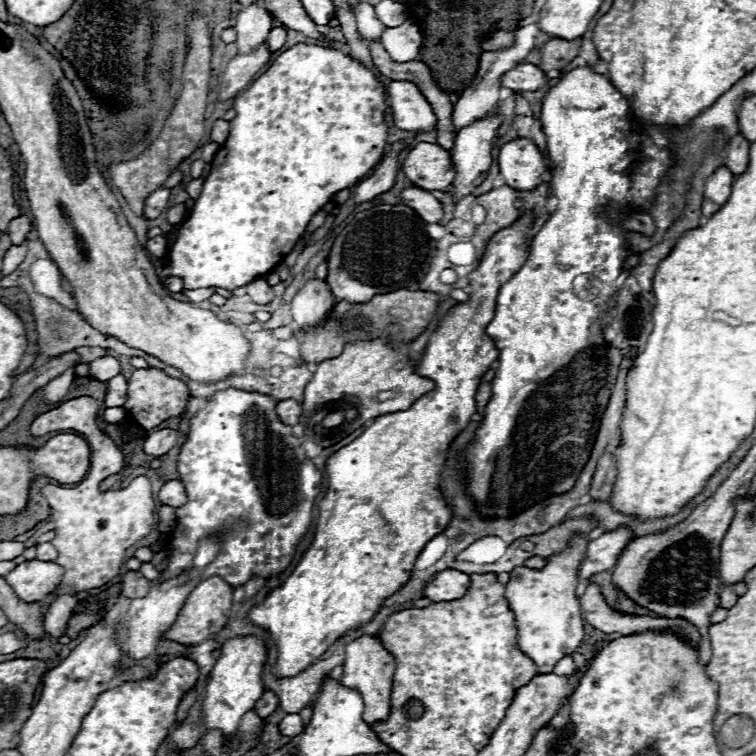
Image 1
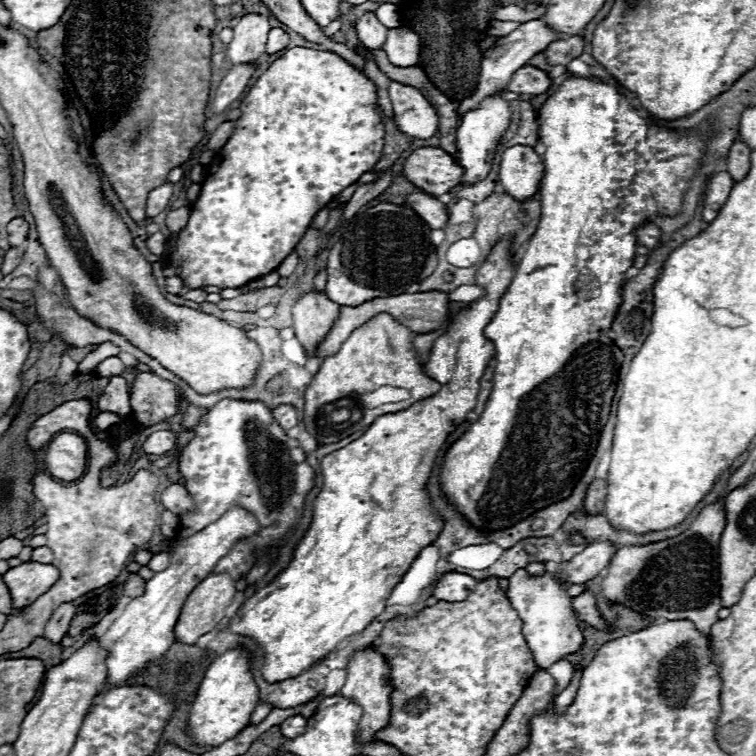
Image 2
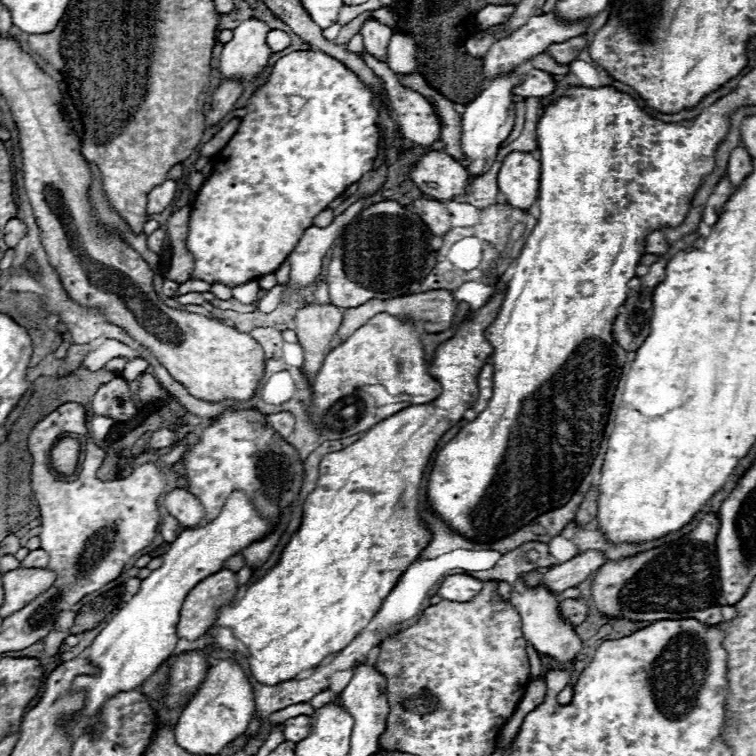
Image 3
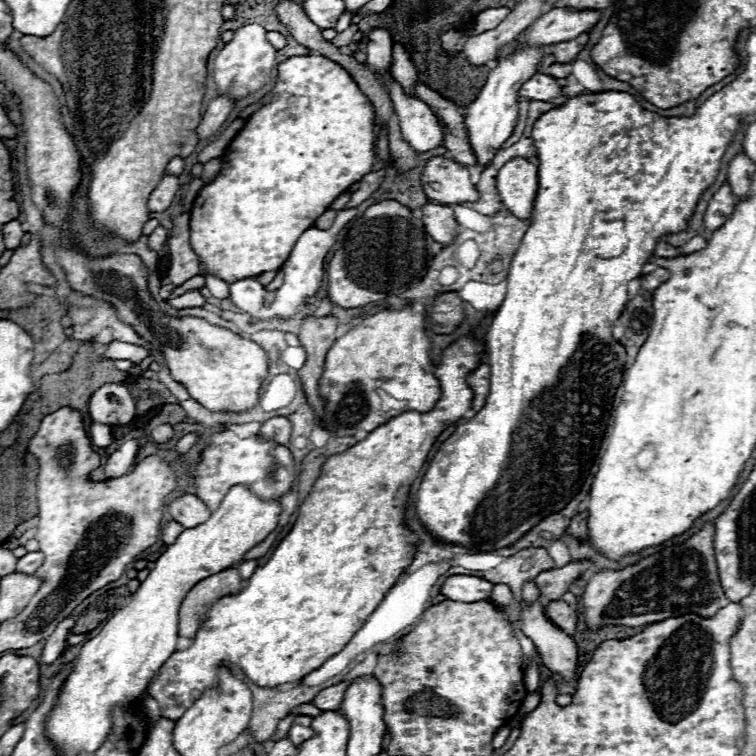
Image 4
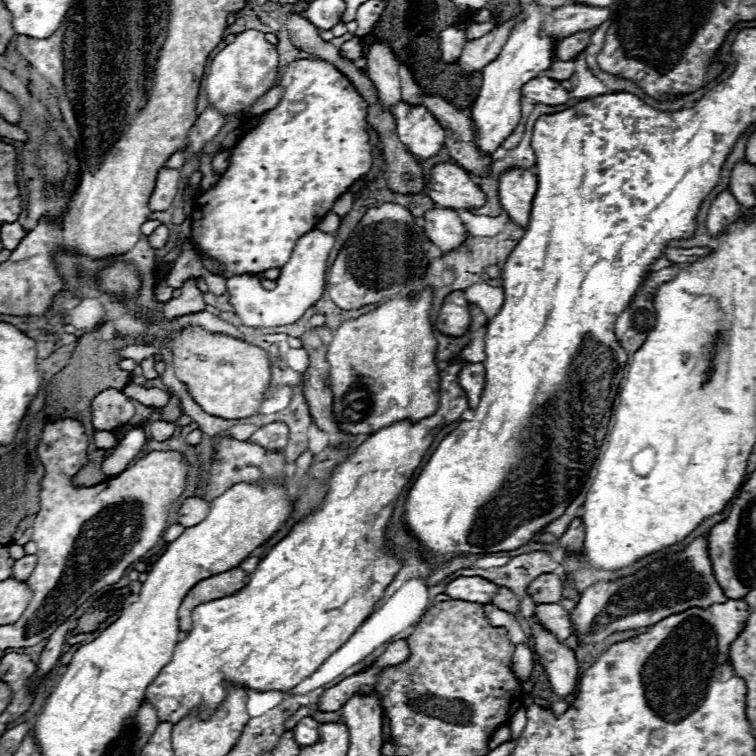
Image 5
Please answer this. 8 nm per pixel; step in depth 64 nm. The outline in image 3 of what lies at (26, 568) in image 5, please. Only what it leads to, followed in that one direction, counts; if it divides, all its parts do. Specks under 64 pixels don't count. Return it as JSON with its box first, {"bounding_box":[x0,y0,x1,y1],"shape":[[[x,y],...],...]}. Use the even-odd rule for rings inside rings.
{"bounding_box":[20,548,50,568],"shape":[[[38,548],[38,550],[32,550],[32,552],[20,562],[20,566],[26,566],[26,568],[44,568],[44,566],[48,566],[48,560],[50,560],[50,556],[46,554],[46,550]]]}

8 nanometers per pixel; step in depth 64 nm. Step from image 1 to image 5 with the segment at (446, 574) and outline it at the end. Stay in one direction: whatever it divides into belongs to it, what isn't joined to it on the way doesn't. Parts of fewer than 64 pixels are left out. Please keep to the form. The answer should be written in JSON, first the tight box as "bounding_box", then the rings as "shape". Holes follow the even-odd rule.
{"bounding_box":[444,576,498,604],"shape":[[[460,576],[454,578],[444,594],[448,594],[452,600],[464,600],[464,602],[480,602],[480,604],[488,604],[494,596],[494,592],[498,590],[498,586],[486,578],[480,576]]]}

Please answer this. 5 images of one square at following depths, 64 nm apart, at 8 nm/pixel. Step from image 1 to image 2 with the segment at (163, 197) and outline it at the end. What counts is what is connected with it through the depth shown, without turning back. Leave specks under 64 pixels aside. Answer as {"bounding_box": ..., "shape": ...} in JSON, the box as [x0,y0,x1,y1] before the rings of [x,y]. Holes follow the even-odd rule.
{"bounding_box":[146,182,174,218],"shape":[[[166,182],[166,184],[154,188],[154,190],[148,194],[148,200],[146,200],[146,216],[148,216],[148,218],[160,214],[160,212],[168,206],[168,202],[170,202],[170,198],[172,198],[172,188],[174,188],[174,186]]]}

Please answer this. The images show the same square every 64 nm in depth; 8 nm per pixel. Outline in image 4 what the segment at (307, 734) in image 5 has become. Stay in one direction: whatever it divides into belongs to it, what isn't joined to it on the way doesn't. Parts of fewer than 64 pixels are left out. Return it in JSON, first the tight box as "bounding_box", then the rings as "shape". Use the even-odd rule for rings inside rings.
{"bounding_box":[288,716,314,746],"shape":[[[296,716],[296,720],[292,722],[292,726],[290,726],[290,730],[288,730],[288,738],[290,738],[296,746],[302,744],[302,742],[306,742],[308,738],[314,736],[310,724],[312,724],[312,718],[310,718],[310,716]]]}

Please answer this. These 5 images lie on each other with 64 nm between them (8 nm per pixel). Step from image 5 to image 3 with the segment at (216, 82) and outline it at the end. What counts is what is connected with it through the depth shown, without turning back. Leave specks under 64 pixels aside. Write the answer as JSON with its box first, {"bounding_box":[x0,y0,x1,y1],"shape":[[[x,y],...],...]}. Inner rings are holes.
{"bounding_box":[220,18,272,84],"shape":[[[250,18],[240,22],[240,26],[234,28],[234,38],[224,44],[220,56],[222,78],[240,76],[246,84],[252,82],[268,64],[268,58],[272,54],[266,44],[268,32],[270,28],[264,20]]]}

